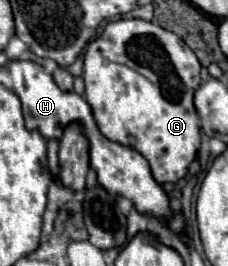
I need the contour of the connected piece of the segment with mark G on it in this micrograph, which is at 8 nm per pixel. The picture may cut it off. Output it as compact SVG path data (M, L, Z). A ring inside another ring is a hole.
M119 19L105 25L103 33L87 45L83 81L97 125L105 137L139 151L151 167L157 183L177 183L185 177L189 163L197 157L201 129L193 107L193 93L199 87L199 61L181 37L145 19Z

